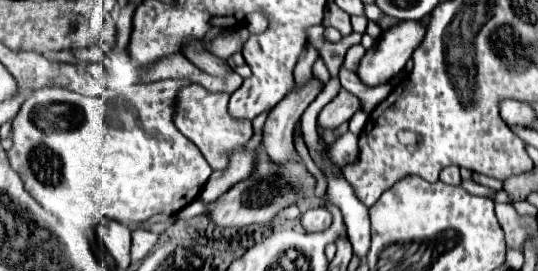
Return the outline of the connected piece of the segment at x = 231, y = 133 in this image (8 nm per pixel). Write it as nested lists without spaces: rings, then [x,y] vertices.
[[[190,84],[174,102],[174,124],[200,150],[212,170],[224,170],[228,152],[234,146],[246,146],[252,138],[252,122],[236,120],[228,114],[228,98],[230,94],[212,94],[198,84]]]

